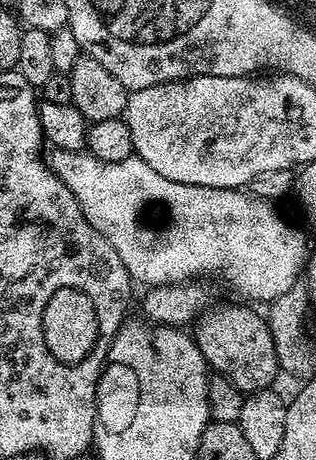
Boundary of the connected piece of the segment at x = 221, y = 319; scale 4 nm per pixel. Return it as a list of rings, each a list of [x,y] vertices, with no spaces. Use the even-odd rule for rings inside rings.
[[[212,305],[204,310],[194,323],[193,337],[204,363],[212,371],[215,369],[218,377],[228,378],[244,395],[249,395],[268,389],[280,369],[277,348],[273,348],[273,336],[267,327],[266,317],[250,305],[239,305],[243,306]]]

